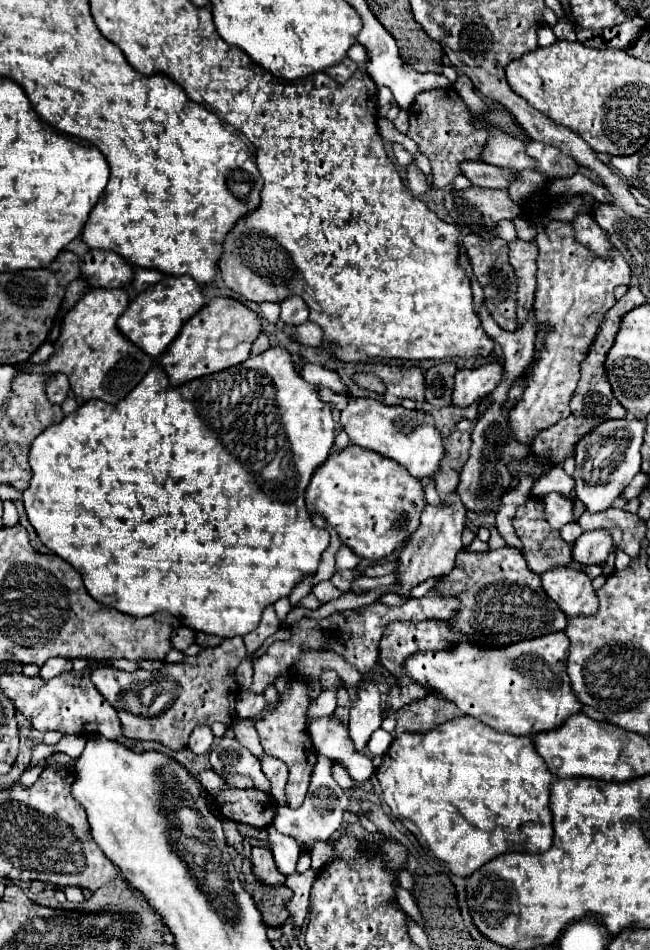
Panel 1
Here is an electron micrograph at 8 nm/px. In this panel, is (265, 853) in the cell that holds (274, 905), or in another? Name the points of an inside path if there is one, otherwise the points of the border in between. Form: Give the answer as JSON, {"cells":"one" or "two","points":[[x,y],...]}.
{"cells":"two","points":[[248,857],[252,864],[253,874],[255,874],[255,876],[263,884],[269,886],[285,885]]}

